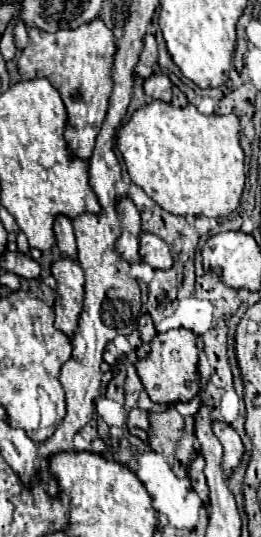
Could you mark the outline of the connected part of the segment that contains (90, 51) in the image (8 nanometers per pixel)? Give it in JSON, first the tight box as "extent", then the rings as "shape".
{"extent":[17,18,115,160],"shape":[[[95,18],[89,24],[83,24],[75,30],[59,30],[55,34],[37,32],[37,28],[29,30],[29,44],[21,52],[17,66],[19,74],[25,80],[31,78],[47,78],[67,108],[67,128],[65,140],[69,154],[81,160],[89,160],[95,148],[95,138],[105,120],[107,100],[111,94],[111,64],[115,54],[115,38],[113,32],[103,24],[101,18]]]}

